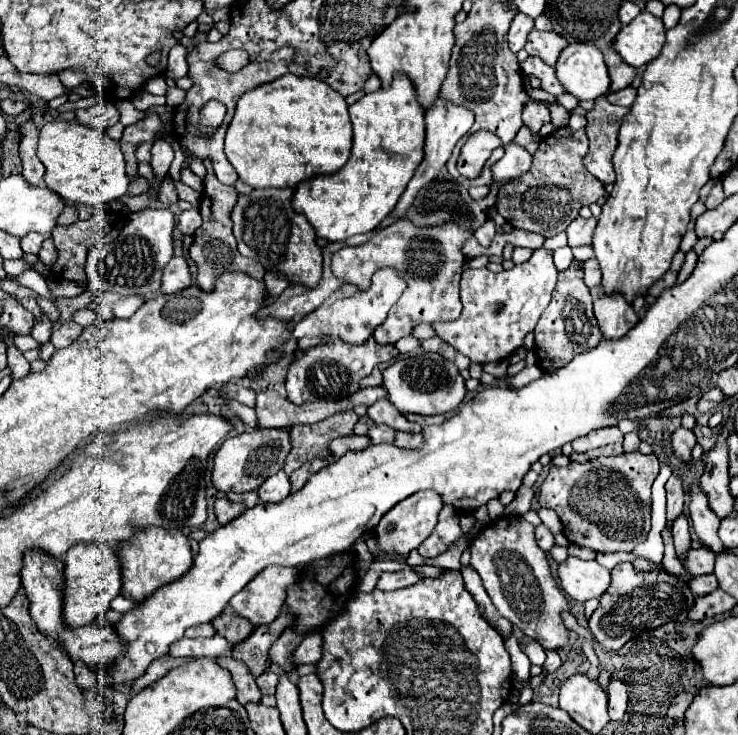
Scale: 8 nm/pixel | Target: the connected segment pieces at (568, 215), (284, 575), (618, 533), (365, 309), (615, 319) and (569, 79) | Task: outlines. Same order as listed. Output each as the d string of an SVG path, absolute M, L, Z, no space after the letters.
M569 126L557 128L553 134L541 140L537 152L533 154L533 164L529 172L499 190L495 208L513 228L535 232L545 238L565 232L571 220L579 216L579 210L583 206L589 206L605 196L605 188L601 186L601 182L583 166L585 154L585 130L575 132Z
M263 568L237 596L233 596L233 600L229 600L229 608L253 626L271 624L283 606L285 588L295 580L299 580L297 568Z
M629 452L613 458L595 458L585 464L571 462L565 468L553 466L539 490L539 504L557 512L563 534L571 544L591 548L593 552L631 552L639 542L647 538L651 526L651 484L659 474L659 460L655 454Z
M379 268L373 278L371 286L367 290L357 290L355 294L347 298L337 298L333 304L323 304L317 310L313 310L309 316L303 316L299 322L293 326L293 336L303 338L303 336L323 336L329 332L329 336L337 336L345 340L347 344L363 344L373 330L385 322L389 308L399 300L403 290L407 288L407 282L397 274L395 268Z
M621 292L601 294L595 298L593 306L595 306L595 318L599 322L599 330L607 340L621 338L625 332L629 332L629 328L637 324L637 314Z
M569 44L555 64L555 74L565 90L579 100L595 100L611 86L603 54L595 44Z

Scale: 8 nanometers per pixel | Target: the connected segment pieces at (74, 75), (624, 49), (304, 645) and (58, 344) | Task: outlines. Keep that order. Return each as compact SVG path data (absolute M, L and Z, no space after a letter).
M63 70L59 74L59 80L65 82L67 88L73 88L73 86L79 86L85 80L85 74L81 70Z
M641 12L631 24L621 28L615 40L615 50L625 62L635 68L649 64L665 44L663 20L649 12Z
M319 632L309 634L293 652L293 660L299 664L317 664L317 660L321 660L321 642L323 642L323 636Z
M63 322L59 328L55 328L53 330L53 334L51 334L51 344L59 350L59 348L65 348L65 346L69 346L73 340L77 340L77 336L81 334L81 326L79 324L75 324L75 322Z

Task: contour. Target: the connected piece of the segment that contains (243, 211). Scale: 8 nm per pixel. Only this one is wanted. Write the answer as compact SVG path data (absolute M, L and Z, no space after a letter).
M255 188L249 194L239 194L237 204L231 210L231 220L233 220L233 234L239 244L239 252L243 256L255 258L265 266L265 270L271 272L285 272L291 284L305 284L309 288L315 288L321 280L321 248L317 246L317 236L313 226L307 222L303 214L297 214L291 206L293 200L293 190L291 188Z

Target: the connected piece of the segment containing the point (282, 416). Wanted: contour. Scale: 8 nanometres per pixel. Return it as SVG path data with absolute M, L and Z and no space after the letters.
M373 386L373 388L361 388L359 392L351 394L351 396L345 396L341 400L335 400L335 402L329 402L329 400L319 400L319 402L309 402L305 406L295 406L291 404L287 398L279 396L277 392L273 390L265 390L261 394L257 394L257 406L255 406L255 412L257 412L257 418L259 418L259 426L261 428L291 428L295 424L313 424L317 420L323 420L335 412L341 412L341 410L349 410L357 404L365 404L365 406L371 406L373 402L385 398L387 392L383 386Z

